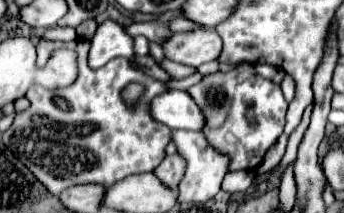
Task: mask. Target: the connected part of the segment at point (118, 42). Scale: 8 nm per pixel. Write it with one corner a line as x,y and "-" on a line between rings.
103,21
97,27
95,37
91,39
91,51
89,51
89,67
99,69
109,59
115,57
119,51
119,57
135,57
133,51
133,37
115,21

